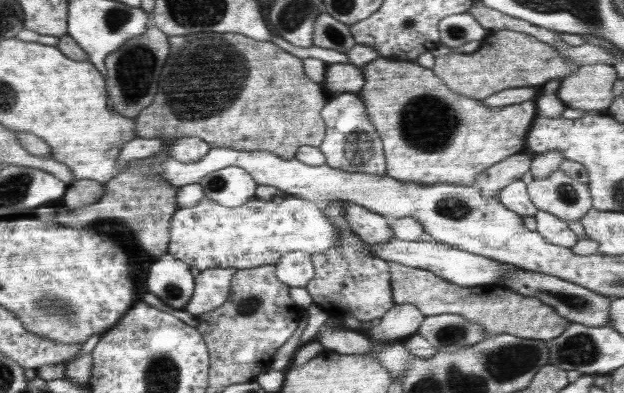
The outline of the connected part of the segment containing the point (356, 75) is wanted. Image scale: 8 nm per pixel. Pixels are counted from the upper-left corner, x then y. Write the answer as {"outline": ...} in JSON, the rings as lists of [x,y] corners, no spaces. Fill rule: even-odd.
{"outline":[[[347,62],[330,64],[325,72],[323,89],[327,95],[357,94],[363,87],[363,71],[353,64]]]}

